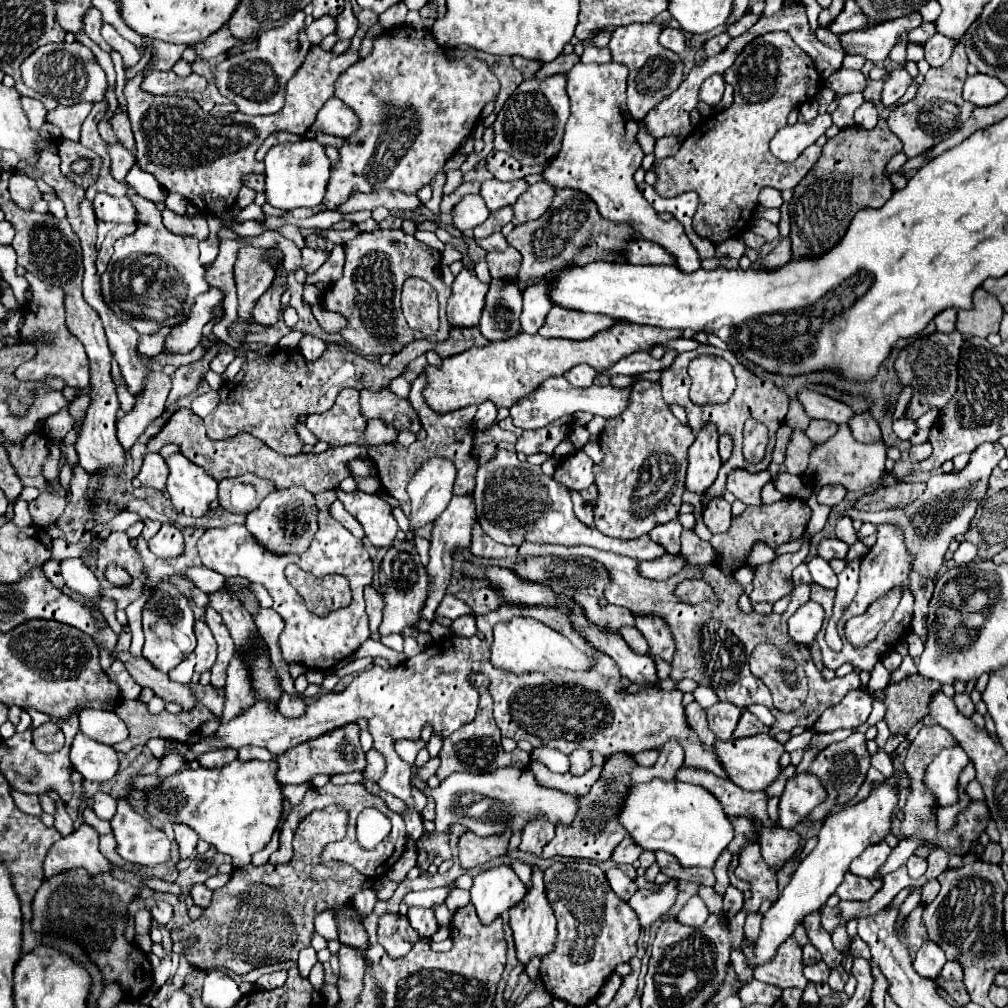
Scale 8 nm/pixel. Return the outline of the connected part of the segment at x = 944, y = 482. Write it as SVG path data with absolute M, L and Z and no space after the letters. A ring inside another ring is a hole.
M986 442L982 446L978 446L978 450L974 450L970 454L970 462L966 464L966 468L958 470L958 472L950 472L950 474L934 474L928 480L928 488L926 492L910 506L900 508L900 510L882 510L882 512L858 512L856 508L848 508L844 512L844 516L852 518L852 520L862 520L862 522L872 522L872 524L884 524L884 522L892 522L898 524L904 530L906 536L906 546L910 548L910 554L914 556L914 572L910 574L910 586L914 588L914 618L912 618L912 632L922 640L922 644L926 644L926 616L928 616L928 602L932 598L932 590L934 590L934 576L940 570L942 562L944 562L944 554L948 550L948 544L954 540L954 536L964 534L968 530L968 524L980 504L980 500L984 498L986 490L988 490L988 476L992 472L992 468L998 466L998 462L1004 458L1004 448L998 442Z

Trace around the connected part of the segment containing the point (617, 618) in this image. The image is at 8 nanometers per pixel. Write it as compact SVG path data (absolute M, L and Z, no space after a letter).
M584 594L574 596L572 602L578 604L578 606L582 606L584 616L586 616L590 622L602 626L602 628L618 630L618 628L624 626L624 624L634 626L632 612L626 610L626 608L618 608L618 606L612 606L612 604L598 606L598 600L596 600L596 598L592 598L592 596L584 596Z

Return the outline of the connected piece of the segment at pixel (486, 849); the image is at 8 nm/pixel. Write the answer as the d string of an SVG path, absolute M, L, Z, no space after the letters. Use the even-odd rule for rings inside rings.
M466 832L464 836L460 836L458 842L458 862L464 870L486 864L506 854L508 840L510 840L510 832L506 832L506 836L488 836L488 838L480 838L474 836L472 832Z

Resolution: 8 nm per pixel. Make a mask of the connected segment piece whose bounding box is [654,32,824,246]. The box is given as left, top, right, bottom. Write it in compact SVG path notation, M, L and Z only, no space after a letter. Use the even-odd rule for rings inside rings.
M770 32L752 40L724 72L724 80L734 86L732 106L712 114L704 124L700 122L694 126L674 156L654 162L658 176L654 190L662 198L674 198L690 190L698 194L700 202L692 228L700 238L710 240L714 246L740 236L740 232L748 228L746 224L754 218L762 188L794 188L822 152L820 146L812 146L792 164L784 164L774 158L768 148L768 140L774 132L786 126L790 110L814 98L824 86L810 56L806 56L786 32Z

